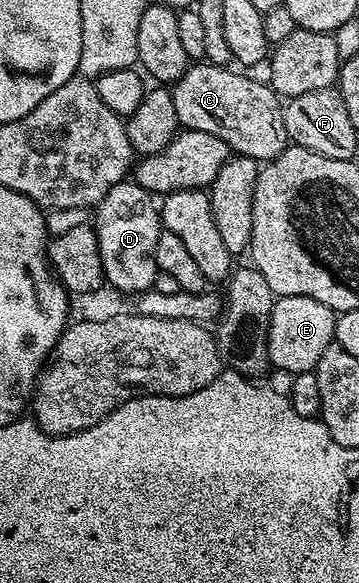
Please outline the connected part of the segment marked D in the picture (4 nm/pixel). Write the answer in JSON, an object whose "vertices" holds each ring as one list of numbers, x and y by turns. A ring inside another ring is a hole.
{"vertices":[[134,181,113,185,113,189,109,189,94,208,93,226,99,239,99,256,106,282,112,283,119,291,130,293,152,290,155,274,160,271,155,254,161,230,161,211,152,192]]}

